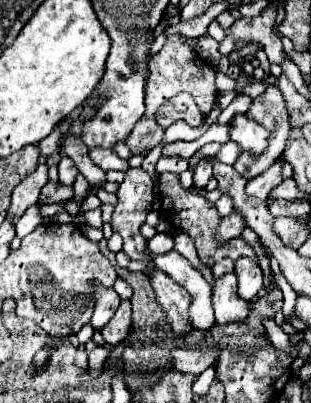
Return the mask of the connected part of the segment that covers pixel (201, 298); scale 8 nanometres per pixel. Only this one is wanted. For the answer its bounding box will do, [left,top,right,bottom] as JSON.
[154,252,216,332]

